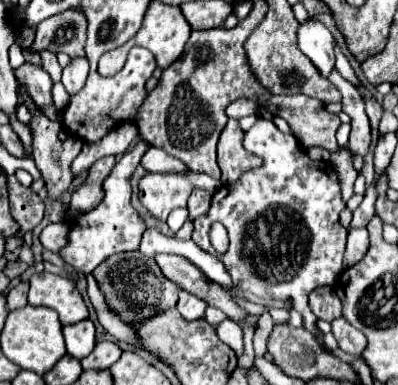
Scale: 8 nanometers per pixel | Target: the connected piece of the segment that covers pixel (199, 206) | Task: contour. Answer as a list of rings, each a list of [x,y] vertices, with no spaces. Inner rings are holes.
[[[192,190],[192,198],[188,200],[188,212],[192,218],[198,218],[202,214],[208,212],[208,204],[210,204],[212,194],[208,190]]]

